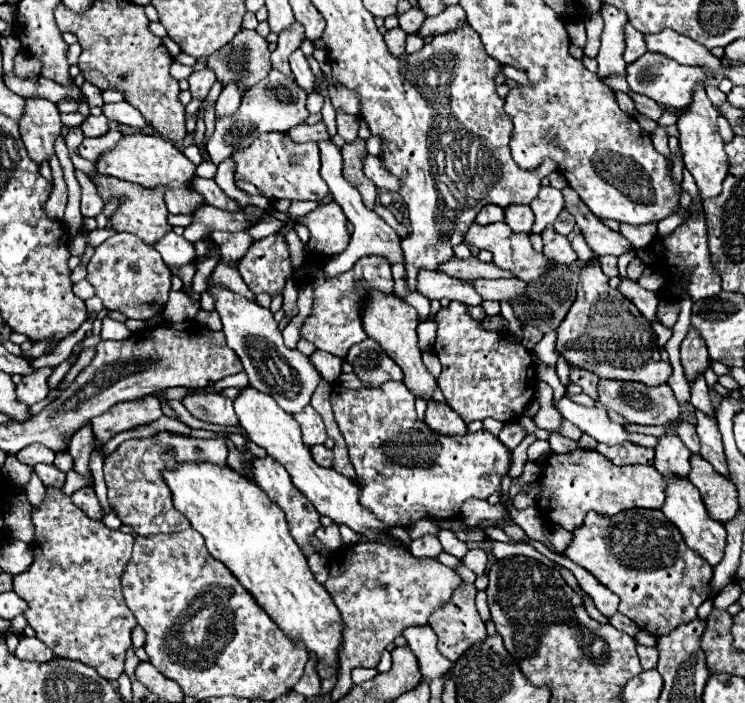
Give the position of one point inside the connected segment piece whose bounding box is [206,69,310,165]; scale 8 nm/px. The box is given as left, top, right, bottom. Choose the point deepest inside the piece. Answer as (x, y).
(276, 104)

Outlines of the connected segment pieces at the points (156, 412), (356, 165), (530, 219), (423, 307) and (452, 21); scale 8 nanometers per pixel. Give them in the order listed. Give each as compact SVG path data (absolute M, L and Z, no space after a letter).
M140 397L132 401L122 401L108 409L106 413L92 419L92 429L98 443L110 441L114 435L134 429L138 425L148 425L162 417L160 401L156 397Z
M356 137L352 143L346 143L342 147L342 155L344 155L344 177L346 177L346 181L352 183L360 191L364 205L368 205L372 209L376 203L376 197L378 197L378 187L362 171L362 159L368 155L366 141Z
M508 205L504 209L506 215L506 223L510 225L512 231L516 233L530 233L532 223L534 223L534 213L528 205Z
M418 291L408 293L406 301L408 301L408 305L412 305L418 311L418 315L428 315L430 313L430 299L426 299L422 293L418 293Z
M450 5L444 9L444 13L428 17L424 21L424 25L420 27L420 37L434 37L438 33L448 33L448 31L456 31L458 27L462 27L466 23L466 13L460 5Z

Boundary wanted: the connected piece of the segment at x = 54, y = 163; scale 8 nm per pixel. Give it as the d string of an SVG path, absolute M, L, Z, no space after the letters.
M50 155L48 157L48 165L52 169L52 179L54 179L54 189L52 189L52 195L46 203L46 211L54 217L54 219L62 219L64 217L64 207L66 207L66 197L68 197L68 189L66 189L66 183L64 183L64 177L62 177L62 167L58 163L58 157L56 155Z

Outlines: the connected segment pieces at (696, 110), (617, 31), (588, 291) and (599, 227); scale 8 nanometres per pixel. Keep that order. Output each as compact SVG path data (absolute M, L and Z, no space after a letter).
M696 87L692 105L678 119L678 129L680 129L678 139L680 139L680 147L684 151L686 169L696 179L702 199L716 197L722 191L722 181L728 175L728 155L724 151L724 141L722 141L722 137L718 133L716 119L718 119L718 111L712 107L712 101L708 99L704 87Z
M602 5L600 15L604 17L604 31L602 31L602 47L598 53L598 77L608 75L624 75L626 63L622 59L624 53L624 23L628 21L624 11L616 7Z
M596 257L582 267L578 297L566 319L556 329L556 351L570 367L588 369L600 379L640 381L650 387L666 383L672 367L660 359L652 325L648 325L648 321L640 317L640 311L618 293L618 289L612 289L608 281L610 279L602 273Z
M566 187L562 189L564 193L564 201L566 201L566 209L574 215L576 225L580 227L586 243L590 245L590 249L602 257L602 255L622 255L628 253L632 249L632 243L628 239L624 239L620 233L612 231L608 225L604 225L600 219L596 219L590 209L576 197L576 193Z

